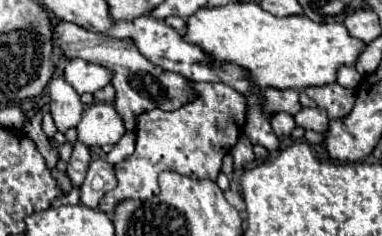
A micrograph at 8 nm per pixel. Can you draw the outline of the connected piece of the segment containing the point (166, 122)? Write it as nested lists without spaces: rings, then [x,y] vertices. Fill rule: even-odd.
[[[190,81],[188,85],[194,93],[194,99],[190,103],[174,111],[152,109],[136,117],[136,149],[128,159],[114,165],[118,185],[102,197],[102,203],[98,205],[100,211],[114,213],[116,205],[124,199],[150,199],[158,195],[160,171],[176,171],[196,181],[200,179],[214,181],[218,177],[222,167],[222,157],[230,151],[230,147],[234,147],[234,143],[238,141],[238,135],[242,133],[242,127],[246,125],[246,95],[238,95],[238,91],[234,91],[232,87],[226,87],[226,83],[192,83]]]

